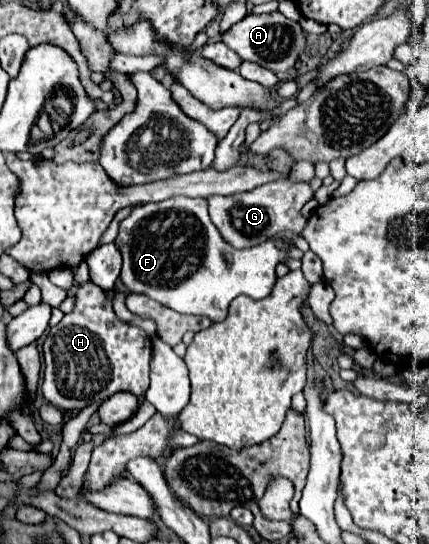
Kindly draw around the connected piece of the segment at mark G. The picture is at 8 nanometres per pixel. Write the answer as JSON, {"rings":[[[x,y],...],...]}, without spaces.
{"rings":[[[283,178],[281,182],[271,182],[257,186],[249,192],[231,194],[231,196],[209,196],[209,214],[213,224],[219,228],[221,236],[235,248],[249,248],[259,242],[265,242],[271,236],[281,232],[301,234],[307,224],[307,218],[301,216],[303,204],[313,196],[313,190],[307,182],[291,182]]]}

